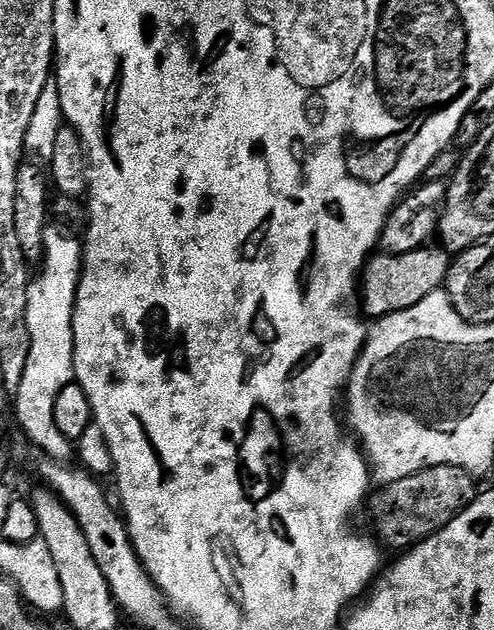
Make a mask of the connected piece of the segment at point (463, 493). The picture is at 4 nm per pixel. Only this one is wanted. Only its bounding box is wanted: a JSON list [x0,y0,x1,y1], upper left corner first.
[369,465,477,551]

